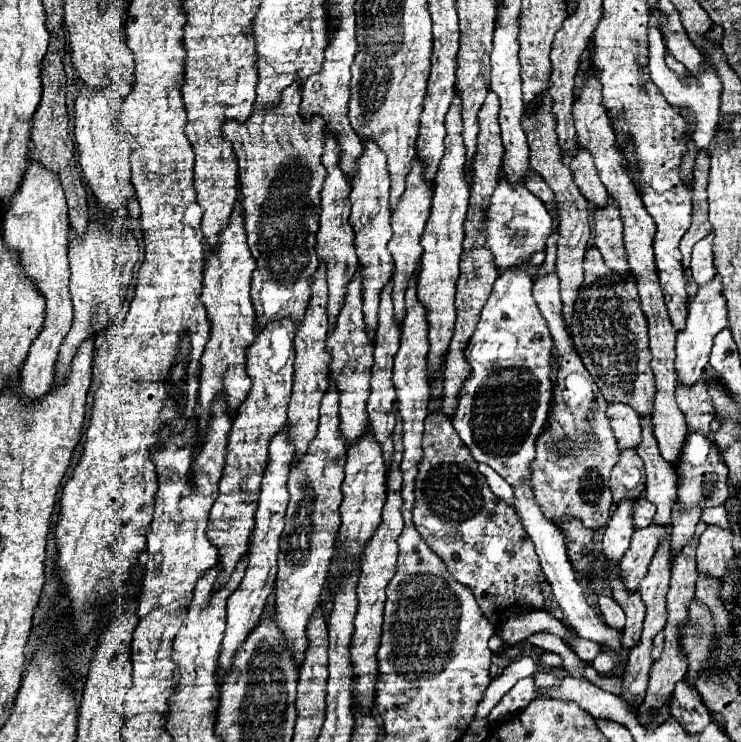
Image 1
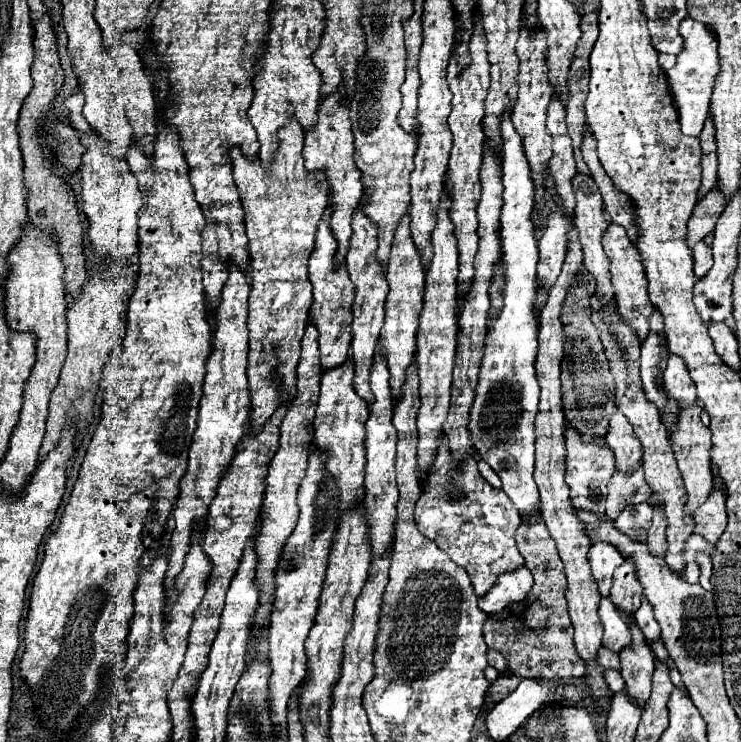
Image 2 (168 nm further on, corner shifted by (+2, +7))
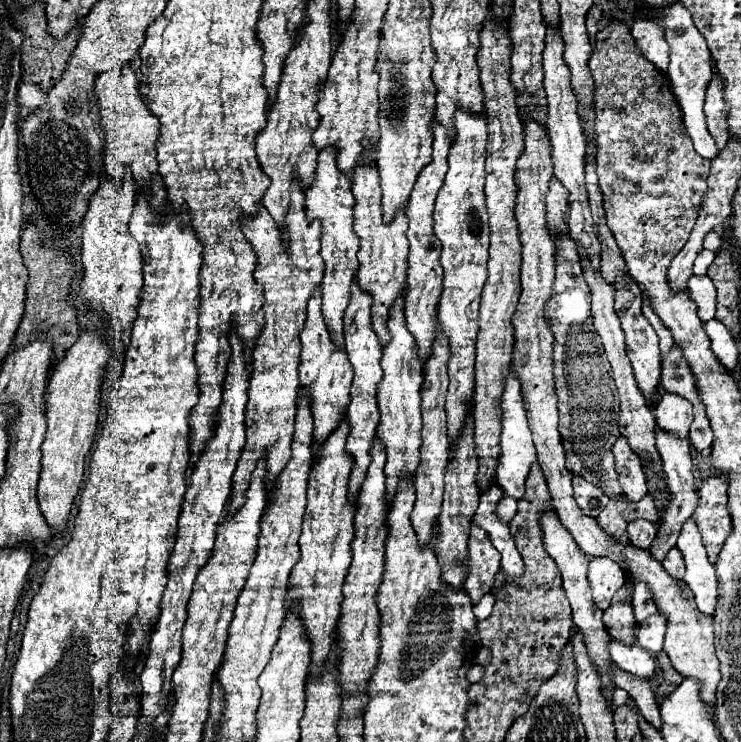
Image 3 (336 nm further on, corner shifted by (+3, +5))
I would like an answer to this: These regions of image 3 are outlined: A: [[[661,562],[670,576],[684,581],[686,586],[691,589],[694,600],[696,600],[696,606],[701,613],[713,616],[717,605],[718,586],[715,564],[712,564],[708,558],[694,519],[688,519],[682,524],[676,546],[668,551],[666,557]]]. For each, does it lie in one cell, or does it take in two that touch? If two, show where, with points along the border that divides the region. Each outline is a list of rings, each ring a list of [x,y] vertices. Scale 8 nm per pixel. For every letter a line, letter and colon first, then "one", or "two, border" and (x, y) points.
A: two, border (676, 546), (684, 561), (682, 579)

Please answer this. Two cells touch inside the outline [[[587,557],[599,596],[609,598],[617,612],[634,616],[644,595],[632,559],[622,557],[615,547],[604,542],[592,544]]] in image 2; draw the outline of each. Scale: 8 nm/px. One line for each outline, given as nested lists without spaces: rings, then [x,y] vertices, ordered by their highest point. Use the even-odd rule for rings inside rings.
[[[604,542],[592,544],[587,557],[599,596],[608,598],[614,571],[624,563],[624,557],[615,547]]]
[[[624,558],[624,563],[614,571],[609,600],[617,612],[623,611],[634,616],[644,598],[642,591],[639,578],[634,572],[634,562],[630,558]]]

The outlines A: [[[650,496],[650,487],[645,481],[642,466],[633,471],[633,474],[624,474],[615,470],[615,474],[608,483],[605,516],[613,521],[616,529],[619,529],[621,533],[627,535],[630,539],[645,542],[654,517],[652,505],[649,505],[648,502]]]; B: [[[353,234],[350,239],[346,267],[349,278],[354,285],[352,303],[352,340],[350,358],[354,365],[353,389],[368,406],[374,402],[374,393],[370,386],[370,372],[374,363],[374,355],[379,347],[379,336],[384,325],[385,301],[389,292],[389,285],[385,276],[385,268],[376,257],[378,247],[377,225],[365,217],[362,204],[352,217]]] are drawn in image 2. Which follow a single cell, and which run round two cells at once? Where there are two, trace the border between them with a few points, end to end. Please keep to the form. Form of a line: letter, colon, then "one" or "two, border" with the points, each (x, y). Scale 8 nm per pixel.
A: two, border (647, 502), (638, 502), (627, 506), (613, 521)
B: one

